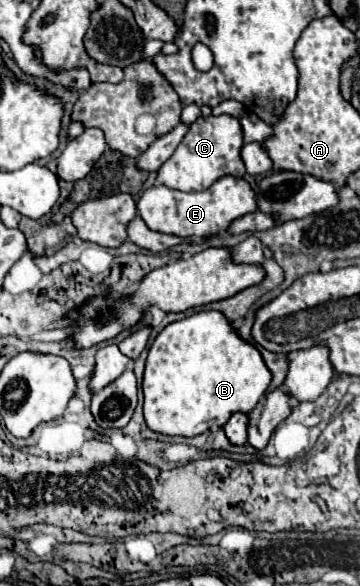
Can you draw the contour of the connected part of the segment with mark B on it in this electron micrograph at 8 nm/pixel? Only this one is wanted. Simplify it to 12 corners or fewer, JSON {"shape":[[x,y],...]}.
{"shape":[[223,312],[165,326],[143,376],[145,422],[197,436],[251,412],[261,352]]}

